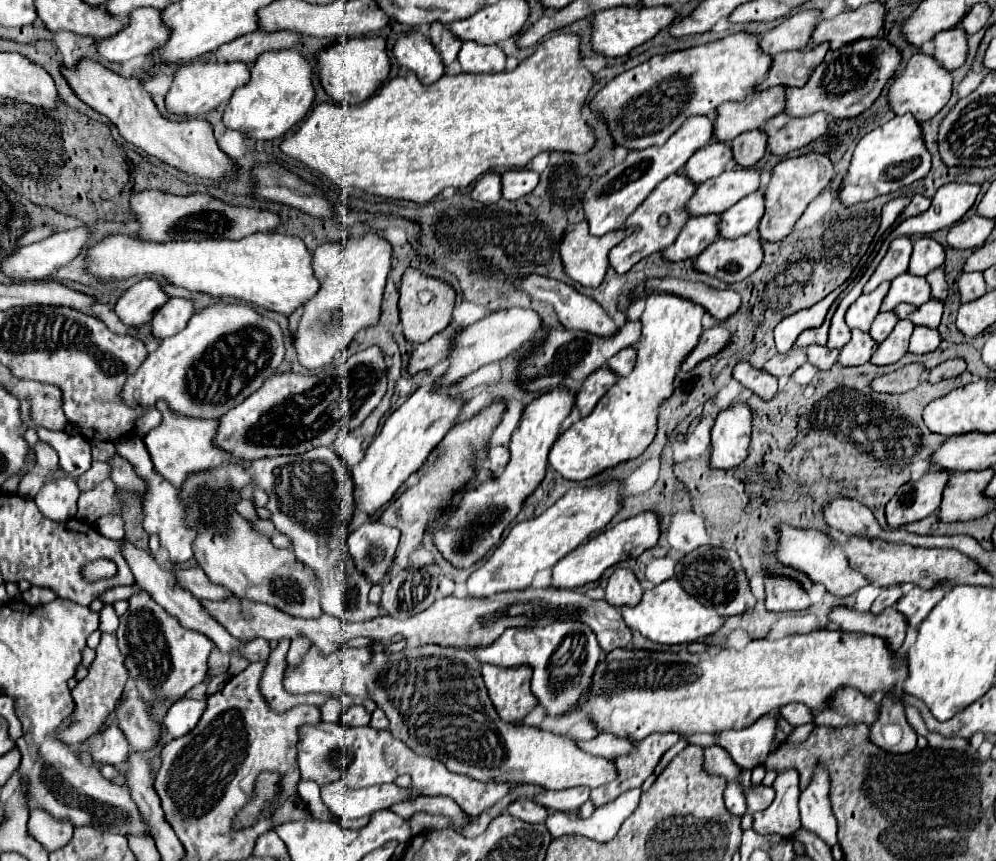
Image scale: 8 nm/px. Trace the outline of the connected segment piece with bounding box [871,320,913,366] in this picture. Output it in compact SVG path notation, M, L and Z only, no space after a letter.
M899 320L897 326L893 328L893 332L879 344L877 352L873 352L871 364L875 364L875 366L895 364L907 352L911 332L913 332L913 324L909 320Z

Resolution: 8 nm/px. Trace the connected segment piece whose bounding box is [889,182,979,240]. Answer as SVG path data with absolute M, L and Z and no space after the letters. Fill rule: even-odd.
M945 184L937 190L933 196L931 208L923 212L921 216L907 218L901 222L889 236L889 240L899 236L913 236L913 234L933 234L943 228L951 228L955 222L959 222L967 210L975 204L975 198L979 194L977 184Z

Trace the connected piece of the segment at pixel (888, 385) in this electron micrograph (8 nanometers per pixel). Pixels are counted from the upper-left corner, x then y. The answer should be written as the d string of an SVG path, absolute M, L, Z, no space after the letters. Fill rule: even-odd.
M909 364L909 366L899 368L893 374L875 378L869 386L873 386L873 390L885 392L885 394L903 394L903 392L915 388L919 384L919 378L925 374L927 374L927 370L921 364Z

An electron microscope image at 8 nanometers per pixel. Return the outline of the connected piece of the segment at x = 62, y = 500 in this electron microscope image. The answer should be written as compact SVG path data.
M66 477L45 484L33 500L45 518L63 522L75 518L79 496L76 481Z

